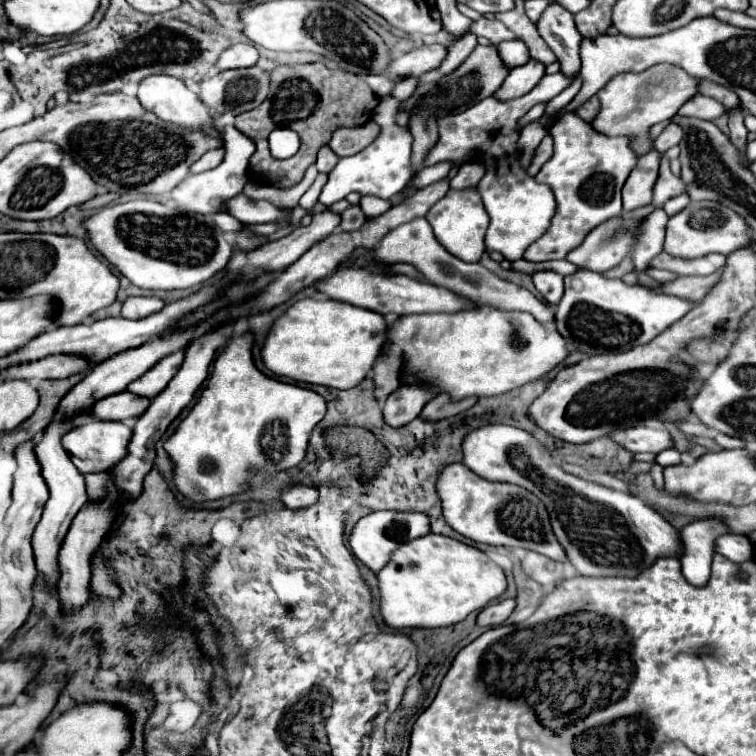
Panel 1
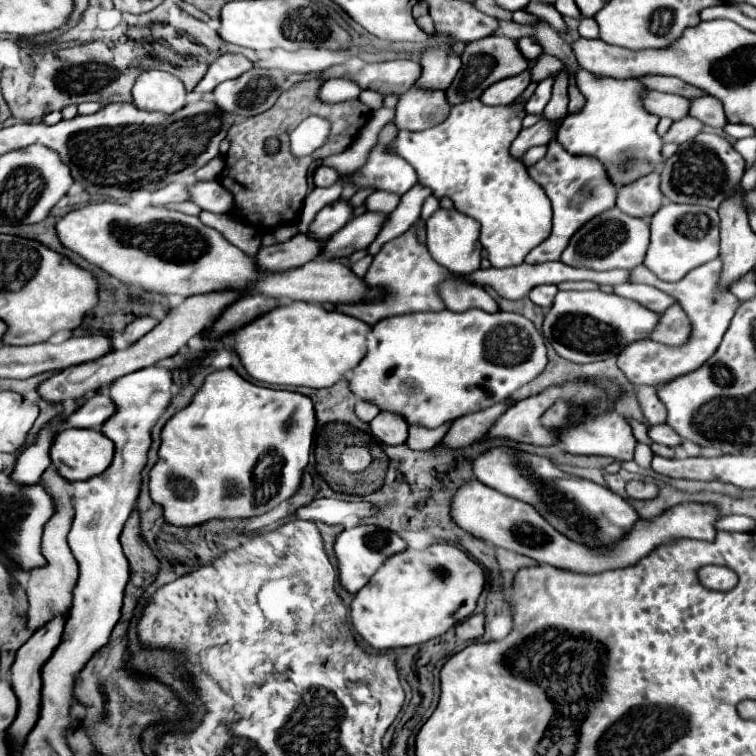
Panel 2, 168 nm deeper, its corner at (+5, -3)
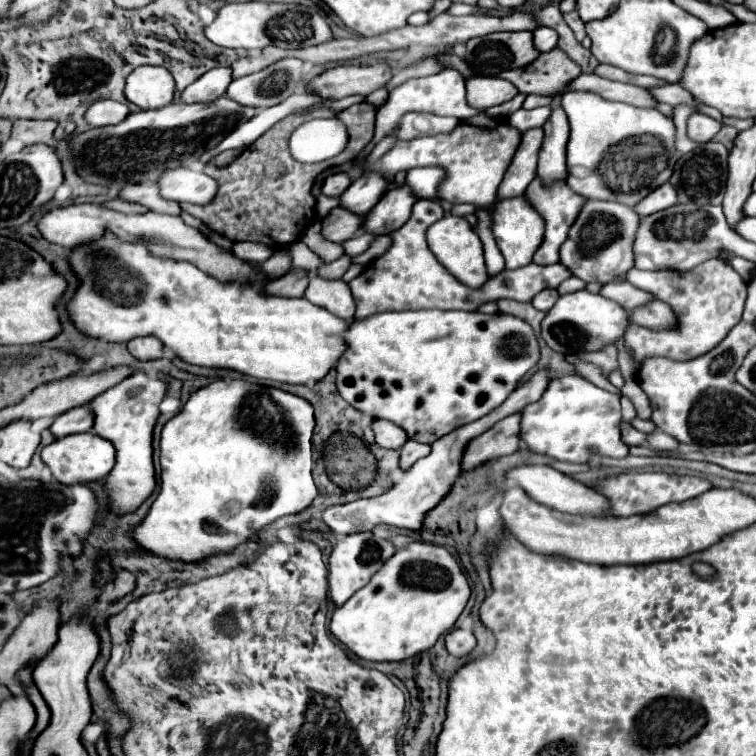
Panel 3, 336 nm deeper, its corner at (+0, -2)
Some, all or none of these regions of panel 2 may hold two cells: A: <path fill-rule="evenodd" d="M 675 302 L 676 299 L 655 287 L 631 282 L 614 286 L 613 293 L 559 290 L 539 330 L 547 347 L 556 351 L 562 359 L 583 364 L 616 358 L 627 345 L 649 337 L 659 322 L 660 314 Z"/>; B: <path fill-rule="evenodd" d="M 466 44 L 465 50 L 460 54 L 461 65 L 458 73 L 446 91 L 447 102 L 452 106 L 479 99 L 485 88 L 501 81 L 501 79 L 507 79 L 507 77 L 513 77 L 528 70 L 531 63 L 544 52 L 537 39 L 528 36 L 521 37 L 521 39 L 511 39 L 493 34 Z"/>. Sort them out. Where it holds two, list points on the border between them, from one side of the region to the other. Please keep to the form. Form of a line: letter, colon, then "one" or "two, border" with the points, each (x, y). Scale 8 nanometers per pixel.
A: two, border (613, 293), (630, 298), (660, 313)
B: two, border (518, 39), (517, 45), (520, 52), (531, 62)

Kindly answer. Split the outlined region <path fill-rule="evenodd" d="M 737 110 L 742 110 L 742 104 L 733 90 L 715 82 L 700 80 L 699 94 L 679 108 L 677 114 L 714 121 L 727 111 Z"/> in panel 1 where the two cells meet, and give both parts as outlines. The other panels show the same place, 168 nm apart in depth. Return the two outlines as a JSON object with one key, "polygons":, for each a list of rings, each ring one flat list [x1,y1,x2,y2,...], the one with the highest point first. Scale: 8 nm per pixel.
{"polygons":[[[700,80,699,94,715,98,726,107,727,111,742,110,742,104,738,95,733,90,722,87,720,84,708,80]],[[698,94,679,108,677,114,681,114,681,116,698,117,701,120,714,121,726,113,726,107,720,104,718,100,710,98,710,96]]]}

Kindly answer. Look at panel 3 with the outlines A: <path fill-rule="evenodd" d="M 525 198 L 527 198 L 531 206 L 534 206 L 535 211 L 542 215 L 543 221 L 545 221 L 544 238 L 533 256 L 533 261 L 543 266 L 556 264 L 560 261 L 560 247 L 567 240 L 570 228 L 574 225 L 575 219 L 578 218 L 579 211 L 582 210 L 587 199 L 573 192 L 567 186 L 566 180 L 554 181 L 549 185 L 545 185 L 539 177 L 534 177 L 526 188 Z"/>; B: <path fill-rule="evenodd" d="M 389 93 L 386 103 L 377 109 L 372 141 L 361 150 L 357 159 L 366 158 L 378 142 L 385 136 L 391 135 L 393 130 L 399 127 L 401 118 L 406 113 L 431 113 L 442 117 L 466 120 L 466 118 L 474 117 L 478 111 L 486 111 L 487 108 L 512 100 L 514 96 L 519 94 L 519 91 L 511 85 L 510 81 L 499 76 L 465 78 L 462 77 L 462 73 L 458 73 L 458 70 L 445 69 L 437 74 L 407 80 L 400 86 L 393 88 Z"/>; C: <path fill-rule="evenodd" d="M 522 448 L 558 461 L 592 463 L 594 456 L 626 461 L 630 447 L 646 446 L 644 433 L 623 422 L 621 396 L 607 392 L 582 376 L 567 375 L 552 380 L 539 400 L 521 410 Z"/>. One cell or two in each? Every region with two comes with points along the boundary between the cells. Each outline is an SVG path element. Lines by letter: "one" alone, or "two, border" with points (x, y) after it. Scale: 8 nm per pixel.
A: one
B: two, border (466, 78), (466, 101), (478, 110)
C: two, border (622, 421), (620, 423), (621, 437), (630, 446)

